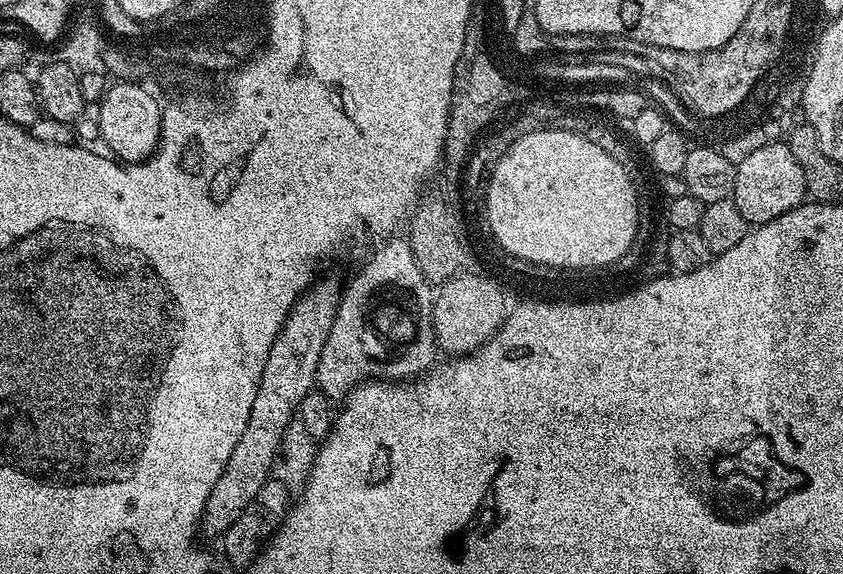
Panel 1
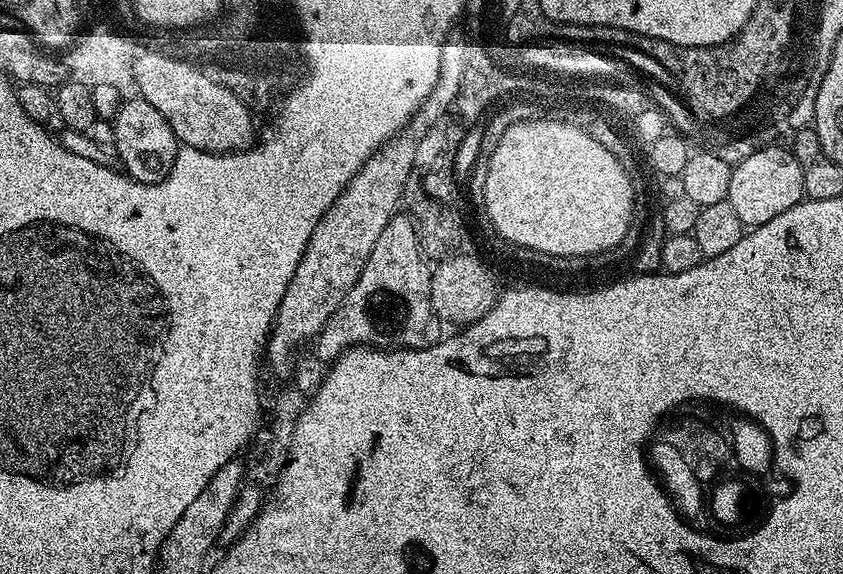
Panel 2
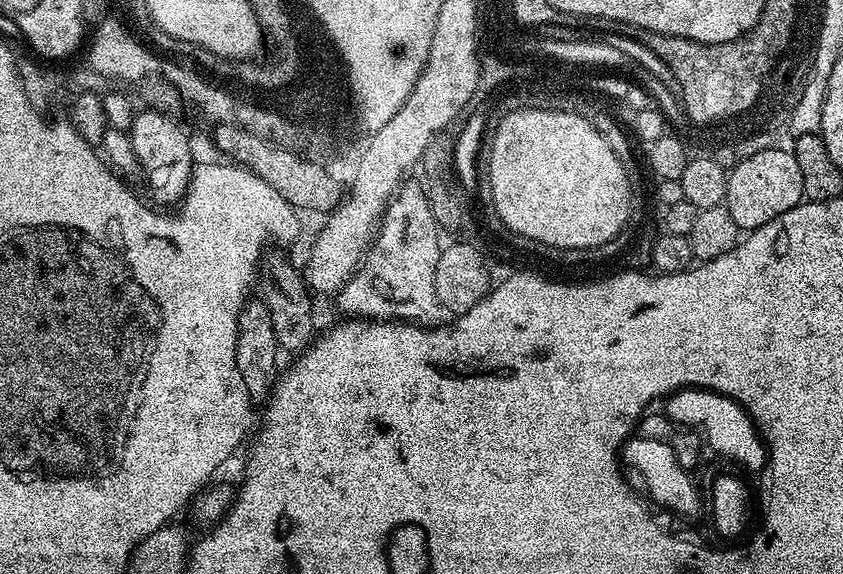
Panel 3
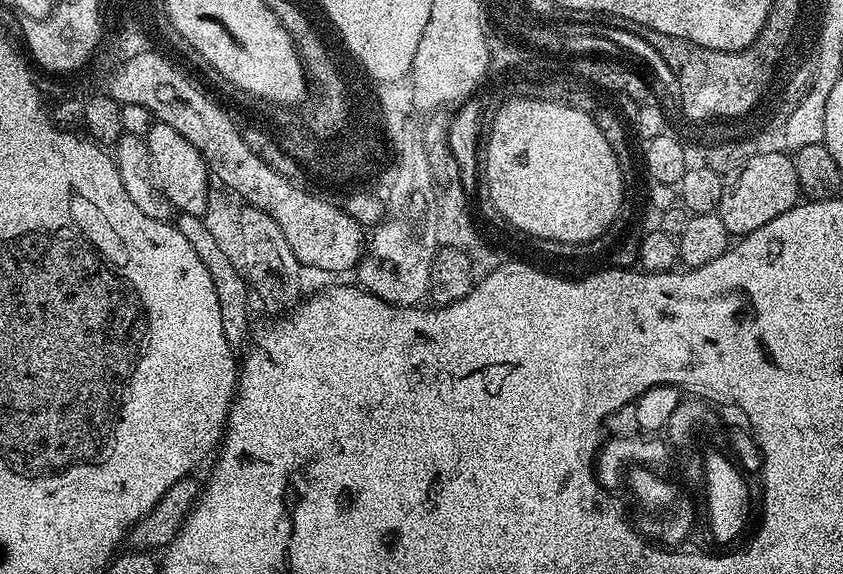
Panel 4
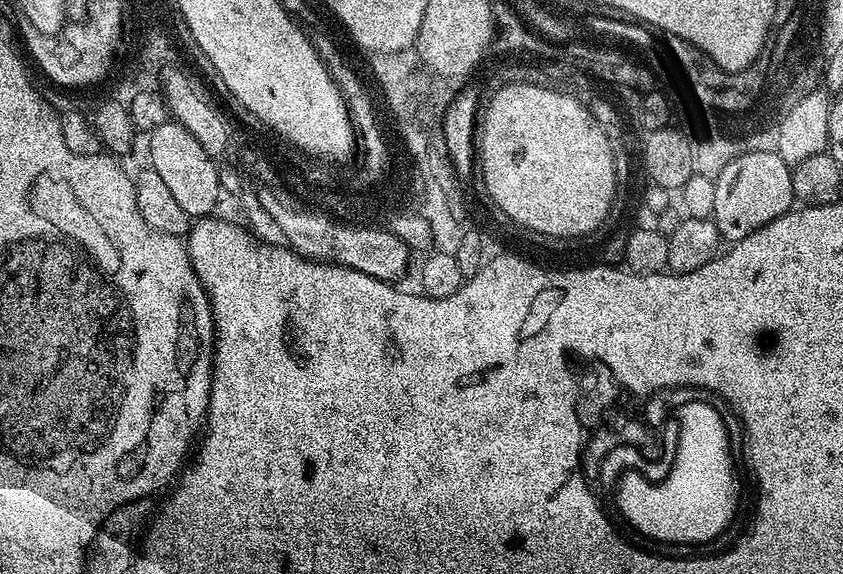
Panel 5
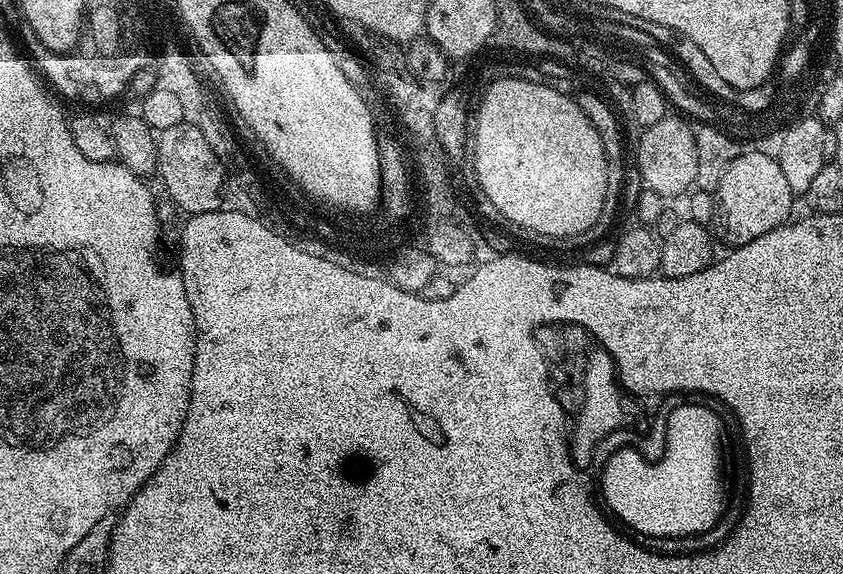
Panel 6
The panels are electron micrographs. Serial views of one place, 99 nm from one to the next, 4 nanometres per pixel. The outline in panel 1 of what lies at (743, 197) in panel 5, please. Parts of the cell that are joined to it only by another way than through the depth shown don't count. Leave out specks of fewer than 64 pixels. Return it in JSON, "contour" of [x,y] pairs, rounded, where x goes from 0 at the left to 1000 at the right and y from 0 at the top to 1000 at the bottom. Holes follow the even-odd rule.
{"contour":[[[934,249],[905,256],[886,268],[885,275],[873,287],[871,331],[866,347],[888,394],[918,387],[918,380],[955,354],[954,308],[951,289],[947,289],[942,268],[937,268]]]}

